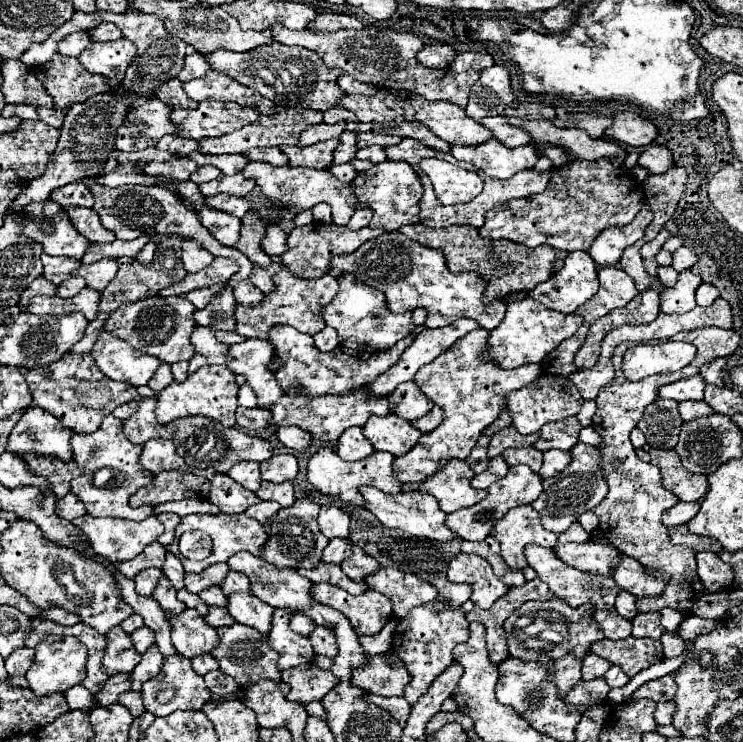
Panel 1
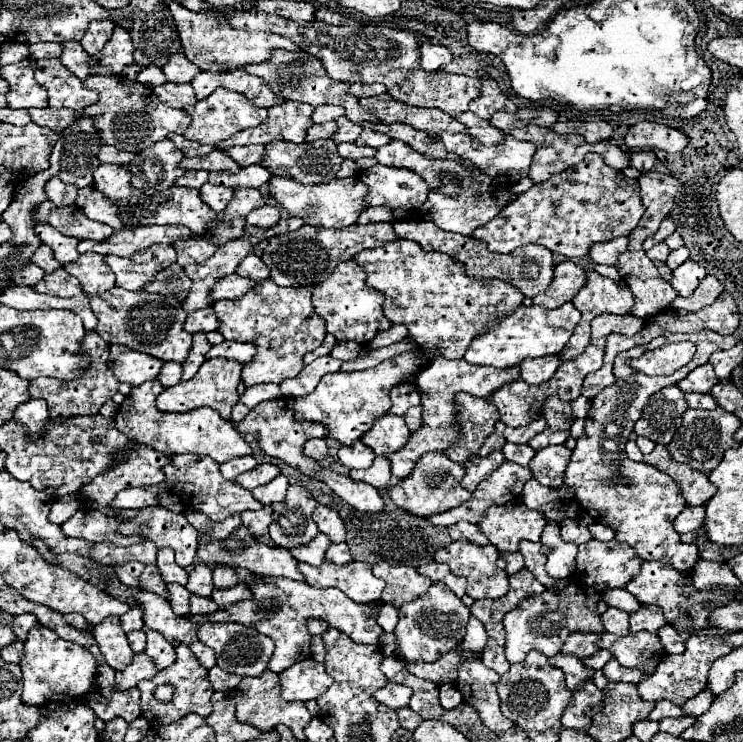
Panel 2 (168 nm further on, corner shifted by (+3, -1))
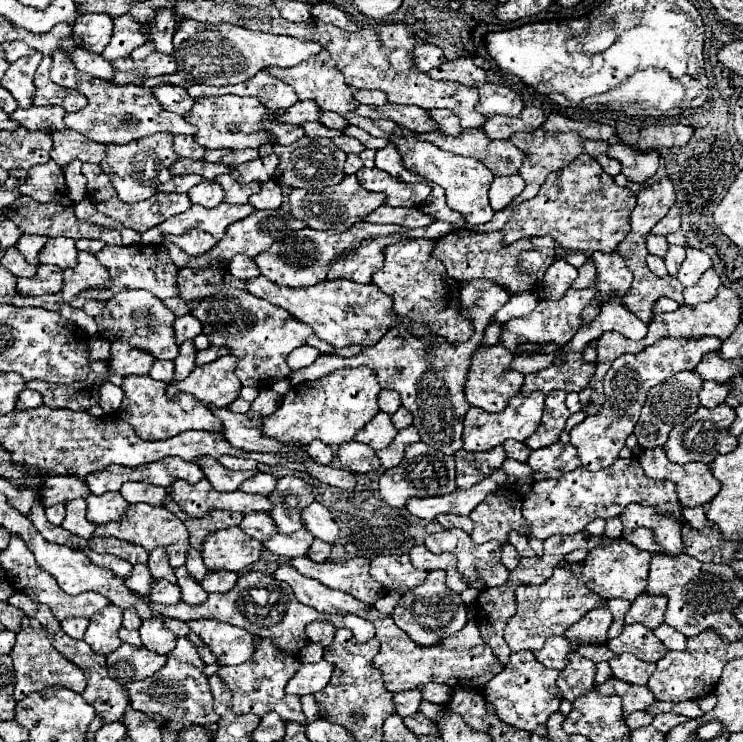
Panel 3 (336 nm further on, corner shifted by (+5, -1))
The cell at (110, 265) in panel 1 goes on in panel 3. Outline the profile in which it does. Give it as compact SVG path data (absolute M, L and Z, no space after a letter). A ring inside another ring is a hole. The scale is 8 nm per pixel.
M80 253L78 265L74 269L64 271L64 285L60 295L66 305L84 309L88 315L98 317L104 311L104 303L80 297L80 293L90 287L100 287L104 283L108 283L108 271L100 267L100 263L92 253Z

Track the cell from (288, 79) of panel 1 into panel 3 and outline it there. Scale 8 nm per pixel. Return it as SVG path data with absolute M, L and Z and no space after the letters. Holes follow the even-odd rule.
M322 51L322 53L318 53L316 57L310 57L308 61L300 63L300 65L296 65L296 67L288 67L288 69L270 67L268 73L274 75L274 77L278 77L280 81L292 85L292 87L296 89L296 93L298 93L298 99L302 99L302 101L304 101L304 99L316 101L316 105L320 105L322 111L334 111L334 113L342 115L348 123L352 123L352 125L356 125L356 127L362 127L362 129L368 131L372 137L384 137L384 139L388 141L394 131L400 133L400 127L398 127L394 121L372 121L372 119L358 117L358 115L352 111L356 89L344 83L344 77L342 77L342 73L336 69L336 63L334 63L332 57L328 55L328 51Z

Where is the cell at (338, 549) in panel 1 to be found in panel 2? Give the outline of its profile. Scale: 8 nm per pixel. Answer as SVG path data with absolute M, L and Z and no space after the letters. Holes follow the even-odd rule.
M320 533L320 535L318 535L316 539L312 539L308 545L304 545L304 547L300 547L300 549L294 549L292 555L294 555L298 561L304 561L304 563L310 563L310 565L318 567L318 565L322 565L328 547L330 547L330 539Z

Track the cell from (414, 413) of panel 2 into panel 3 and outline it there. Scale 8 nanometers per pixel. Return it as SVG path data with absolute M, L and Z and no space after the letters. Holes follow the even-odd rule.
M400 407L394 415L392 415L392 423L396 429L404 429L404 427L410 427L412 425L412 415L408 413L408 409Z

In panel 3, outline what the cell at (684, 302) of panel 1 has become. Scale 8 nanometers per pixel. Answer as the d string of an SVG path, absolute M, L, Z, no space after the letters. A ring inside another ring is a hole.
M686 245L686 261L682 263L676 277L684 287L692 287L700 279L700 275L710 267L712 267L712 261L710 261L708 253Z

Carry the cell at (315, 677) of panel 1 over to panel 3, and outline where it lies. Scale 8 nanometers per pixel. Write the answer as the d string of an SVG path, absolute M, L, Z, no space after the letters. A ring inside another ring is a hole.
M320 659L318 663L312 663L312 665L304 663L296 671L296 675L288 681L286 693L292 693L292 695L316 693L328 685L332 671L334 671L334 665L324 659Z

